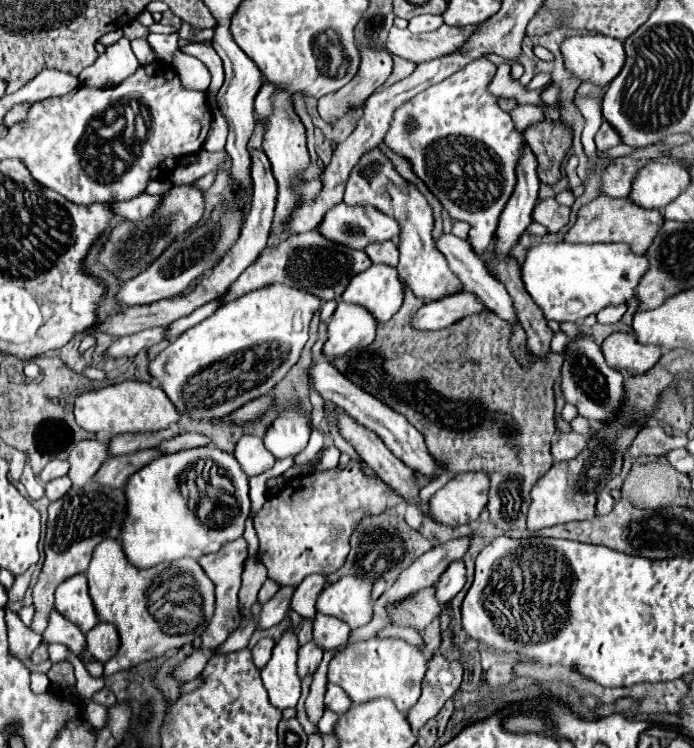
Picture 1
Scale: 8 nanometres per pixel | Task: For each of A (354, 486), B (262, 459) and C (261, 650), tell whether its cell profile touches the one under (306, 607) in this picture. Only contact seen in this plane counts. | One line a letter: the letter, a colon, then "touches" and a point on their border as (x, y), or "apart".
A: touches (310, 575)
B: apart
C: apart

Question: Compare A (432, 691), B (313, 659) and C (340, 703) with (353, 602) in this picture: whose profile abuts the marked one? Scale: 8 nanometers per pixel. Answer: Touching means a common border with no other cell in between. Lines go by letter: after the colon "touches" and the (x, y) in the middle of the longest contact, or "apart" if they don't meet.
A: apart
B: apart
C: apart

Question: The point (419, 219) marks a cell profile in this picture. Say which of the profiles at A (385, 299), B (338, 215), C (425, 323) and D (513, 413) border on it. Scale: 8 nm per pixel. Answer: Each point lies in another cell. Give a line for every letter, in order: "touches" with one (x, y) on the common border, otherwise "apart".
A: touches (399, 277)
B: touches (379, 211)
C: touches (443, 297)
D: touches (415, 295)

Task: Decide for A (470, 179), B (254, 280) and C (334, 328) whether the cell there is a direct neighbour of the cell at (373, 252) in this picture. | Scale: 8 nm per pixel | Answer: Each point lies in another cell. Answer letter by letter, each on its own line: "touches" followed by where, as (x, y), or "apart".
A: apart
B: touches (367, 256)
C: apart

